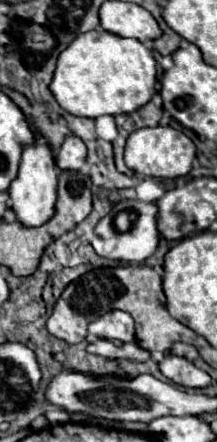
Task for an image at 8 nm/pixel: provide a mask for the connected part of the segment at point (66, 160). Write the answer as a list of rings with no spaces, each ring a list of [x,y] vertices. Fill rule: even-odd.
[[[67,137],[57,155],[57,167],[61,171],[79,171],[87,161],[87,147],[79,137]]]

